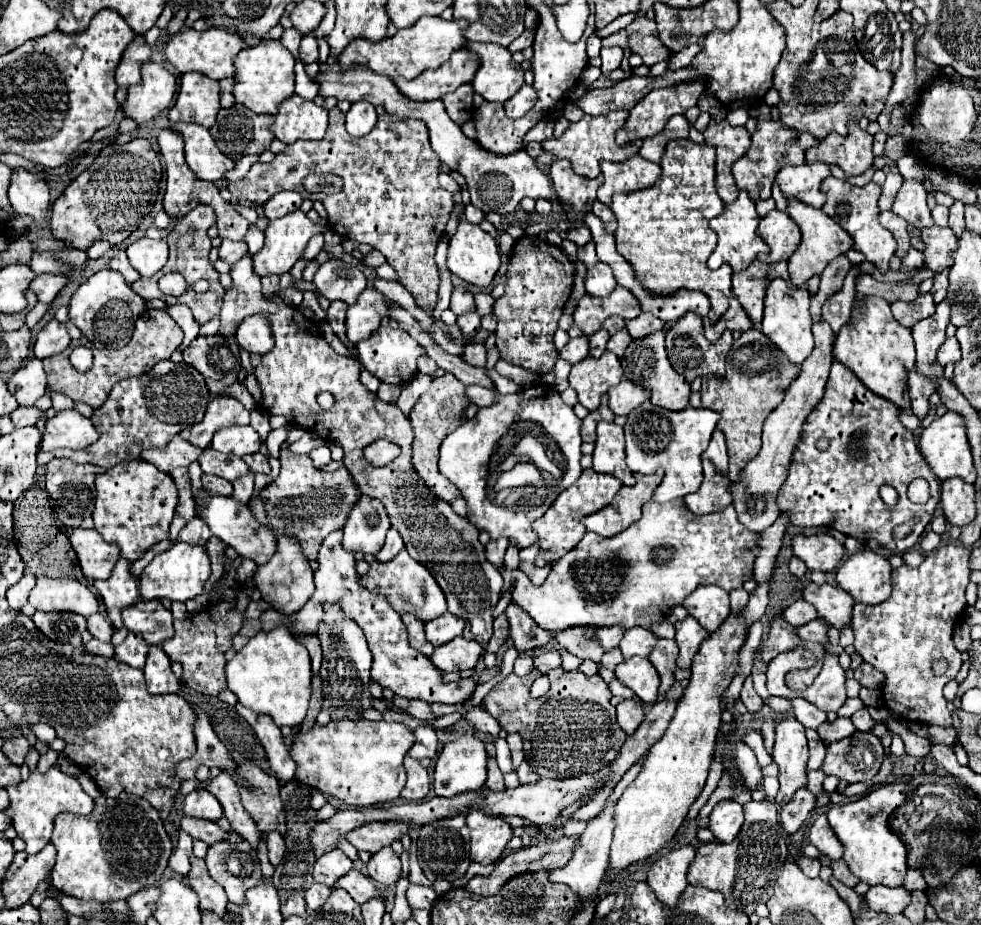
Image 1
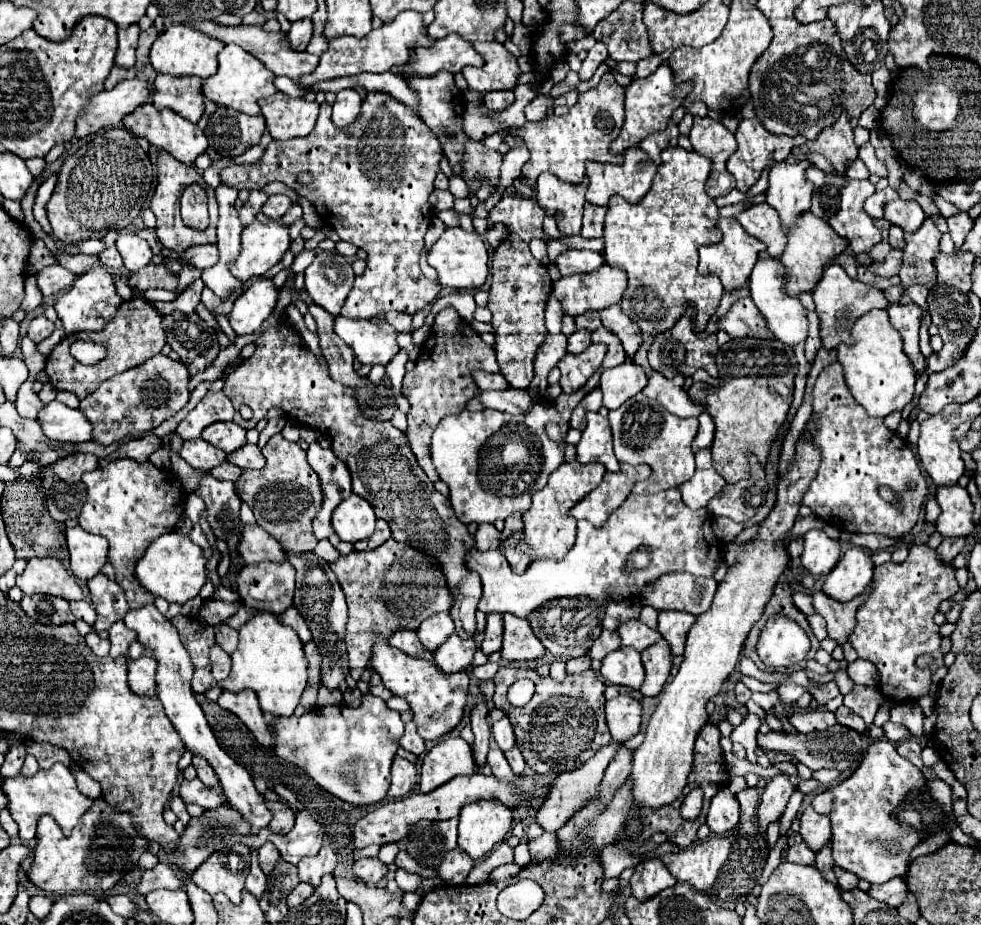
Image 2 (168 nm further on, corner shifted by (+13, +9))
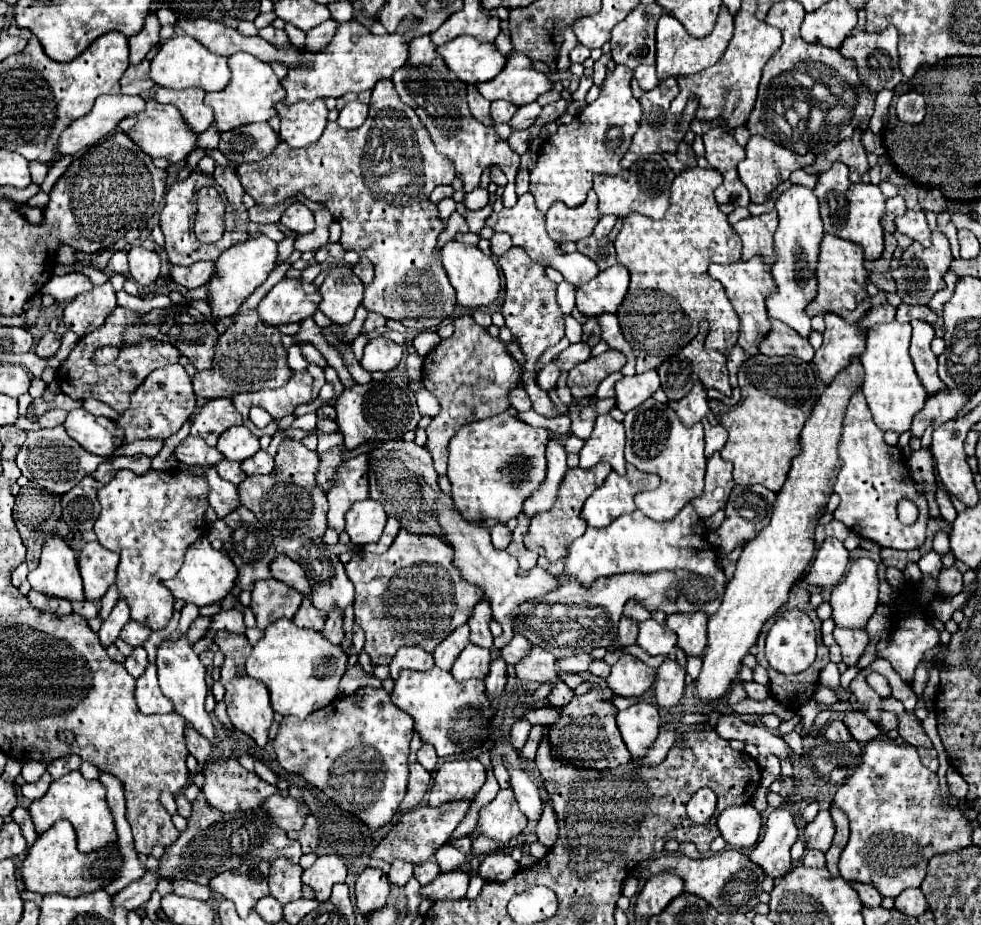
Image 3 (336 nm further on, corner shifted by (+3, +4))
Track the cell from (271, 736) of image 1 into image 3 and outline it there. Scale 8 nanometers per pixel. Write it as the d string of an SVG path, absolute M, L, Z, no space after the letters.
M219 631L215 643L225 653L225 663L223 663L220 671L220 682L225 687L227 715L229 715L235 729L247 733L249 737L255 739L257 745L265 747L267 741L269 741L267 733L269 733L269 727L273 723L273 709L271 709L271 703L269 703L267 687L261 685L259 681L251 679L245 673L245 661L251 655L251 643L247 641L245 635L237 635L237 633L229 633L229 631Z

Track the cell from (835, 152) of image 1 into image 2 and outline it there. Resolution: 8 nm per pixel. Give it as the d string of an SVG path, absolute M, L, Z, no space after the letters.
M841 114L833 128L825 128L815 142L809 142L809 152L819 152L833 162L837 174L845 174L849 164L857 158L857 146L853 142L853 130L847 114Z

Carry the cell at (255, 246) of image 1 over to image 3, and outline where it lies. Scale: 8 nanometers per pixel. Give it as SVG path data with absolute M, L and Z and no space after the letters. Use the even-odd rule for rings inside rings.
M391 79L375 85L369 117L359 129L345 131L335 121L329 121L315 145L293 149L281 141L263 161L239 165L237 175L245 191L261 207L277 207L303 193L331 211L343 229L343 249L357 251L359 257L367 257L375 267L375 279L365 285L363 307L367 311L397 321L451 317L457 303L455 289L439 257L433 257L437 237L445 225L429 195L437 185L453 183L455 165L437 153L425 125L395 93ZM409 279L419 279L419 291L417 297L413 295L405 301L403 293L411 283ZM415 303L419 317L415 315Z

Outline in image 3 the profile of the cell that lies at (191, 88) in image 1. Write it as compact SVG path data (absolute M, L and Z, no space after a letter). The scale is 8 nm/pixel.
M157 89L155 99L159 103L171 103L175 105L181 115L185 117L185 121L189 123L191 129L195 129L195 133L203 133L211 123L213 123L213 109L209 109L203 103L205 91L203 89L181 89L181 91L173 91L173 89Z

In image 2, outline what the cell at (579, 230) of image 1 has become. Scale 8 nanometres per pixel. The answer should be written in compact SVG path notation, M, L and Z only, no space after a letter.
M541 176L535 188L535 200L545 210L547 216L555 218L557 228L563 236L575 236L582 228L583 206L585 206L585 190L589 180L583 184L565 184L555 176Z

